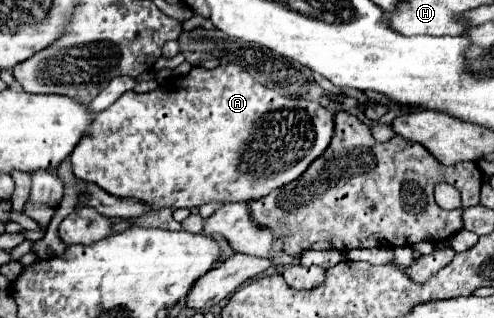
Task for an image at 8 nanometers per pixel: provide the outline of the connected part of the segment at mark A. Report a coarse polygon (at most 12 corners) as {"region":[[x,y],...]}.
{"region":[[233,64],[129,90],[73,174],[159,208],[259,200],[333,112]]}

